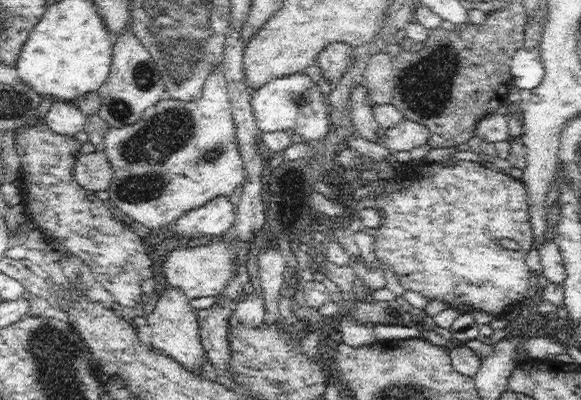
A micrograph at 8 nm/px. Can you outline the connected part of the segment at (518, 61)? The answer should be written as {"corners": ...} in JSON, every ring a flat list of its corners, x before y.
{"corners":[[539,48,518,49,511,59,512,85,520,90,532,90,541,83,545,69,540,59]]}

